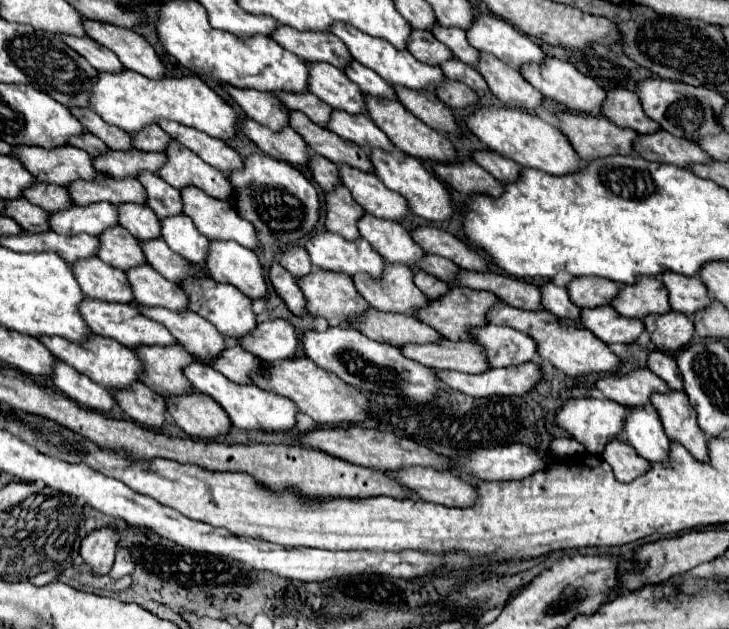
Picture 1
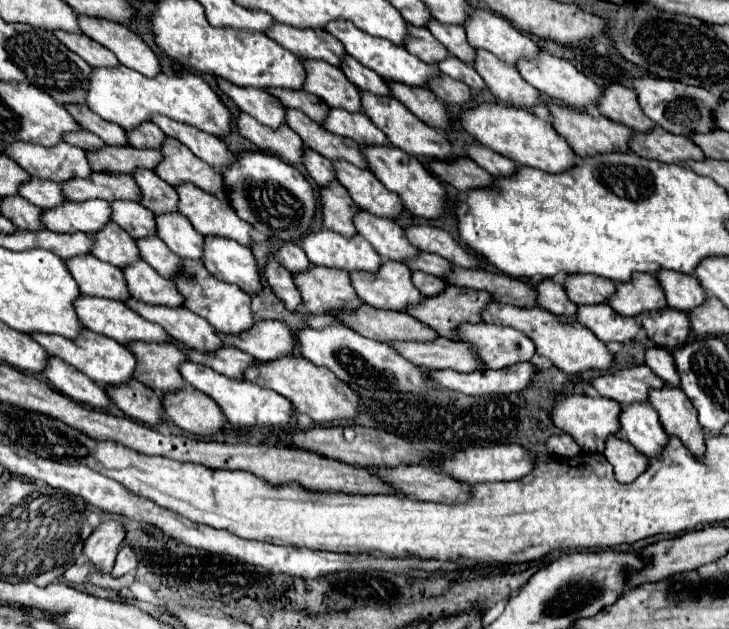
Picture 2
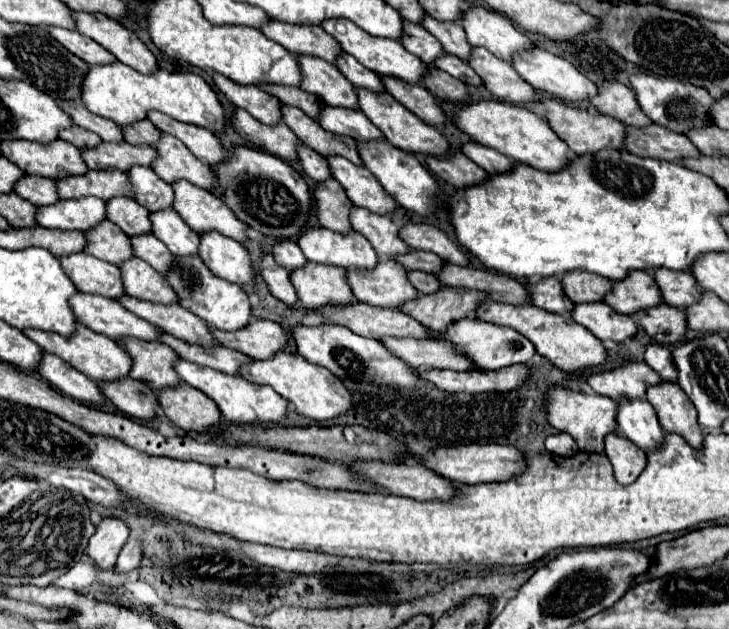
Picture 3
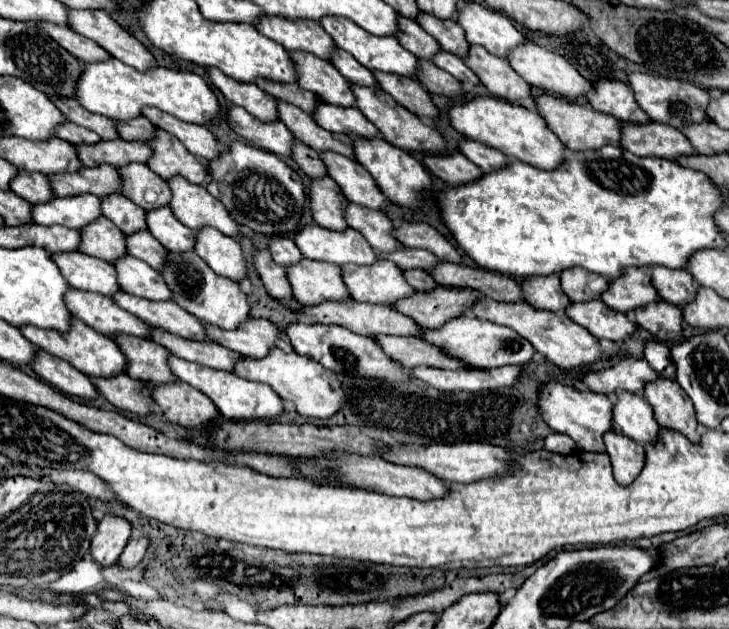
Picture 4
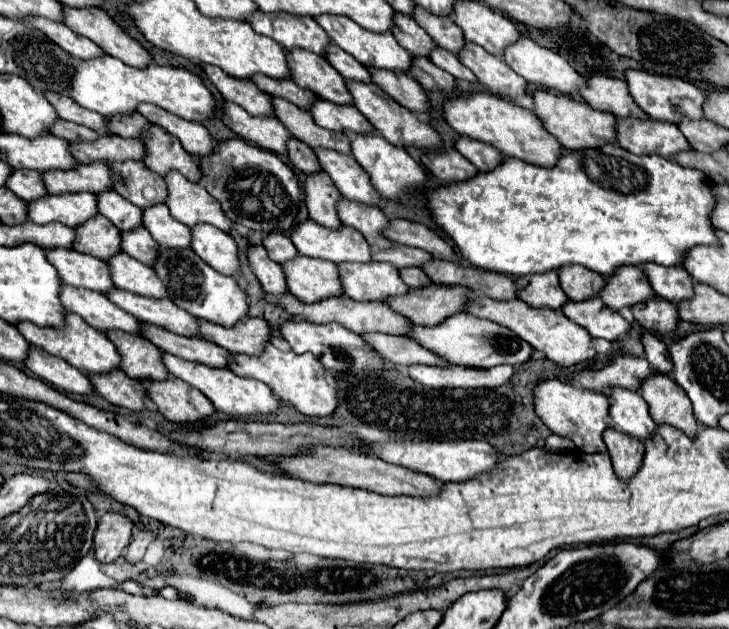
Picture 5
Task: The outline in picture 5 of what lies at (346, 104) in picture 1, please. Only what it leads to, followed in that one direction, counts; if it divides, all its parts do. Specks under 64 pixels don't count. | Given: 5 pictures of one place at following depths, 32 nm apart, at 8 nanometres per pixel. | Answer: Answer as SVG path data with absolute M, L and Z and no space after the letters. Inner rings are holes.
M288 52L288 64L292 64L292 78L300 88L306 88L314 92L318 98L324 98L334 104L354 104L354 98L346 86L346 80L340 76L340 72L330 66L326 60L320 60L320 56L312 56L312 52Z

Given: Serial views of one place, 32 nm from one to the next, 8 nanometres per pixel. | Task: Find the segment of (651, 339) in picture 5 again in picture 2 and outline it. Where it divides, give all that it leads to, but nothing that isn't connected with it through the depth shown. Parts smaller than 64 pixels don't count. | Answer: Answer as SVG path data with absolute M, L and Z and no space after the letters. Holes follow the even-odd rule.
M650 348L646 352L646 366L654 374L658 374L668 386L680 388L680 376L678 376L674 358L672 358L672 354L668 350L664 350L664 348Z

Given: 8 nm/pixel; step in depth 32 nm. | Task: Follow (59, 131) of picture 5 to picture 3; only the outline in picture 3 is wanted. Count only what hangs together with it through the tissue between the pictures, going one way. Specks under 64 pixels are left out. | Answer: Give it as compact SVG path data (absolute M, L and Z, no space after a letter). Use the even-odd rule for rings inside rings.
M80 126L72 128L72 130L64 130L60 132L60 138L78 146L78 148L96 148L102 144L102 140L94 134L94 132L88 132L88 130L82 130Z

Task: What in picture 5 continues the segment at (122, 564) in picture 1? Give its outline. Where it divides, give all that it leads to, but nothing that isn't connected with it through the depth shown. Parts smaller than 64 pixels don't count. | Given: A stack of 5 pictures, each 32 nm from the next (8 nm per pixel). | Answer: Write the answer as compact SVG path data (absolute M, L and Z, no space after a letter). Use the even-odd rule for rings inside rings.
M136 532L136 536L132 538L132 542L128 544L128 548L126 548L126 552L124 552L124 560L128 560L128 564L136 564L136 562L140 562L142 558L144 558L144 552L146 552L146 548L148 548L148 544L154 540L154 536L152 534L148 534L148 532Z

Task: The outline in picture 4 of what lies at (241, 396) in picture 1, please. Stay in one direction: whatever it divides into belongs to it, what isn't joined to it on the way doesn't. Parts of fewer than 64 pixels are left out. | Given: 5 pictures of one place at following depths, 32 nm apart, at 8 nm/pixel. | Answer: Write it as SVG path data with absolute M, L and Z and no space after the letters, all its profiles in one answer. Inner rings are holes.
M174 356L174 360L170 360L170 368L182 382L204 392L216 404L216 408L220 410L220 414L226 420L232 420L232 422L276 420L284 412L284 400L266 384L256 384L256 382L244 380L244 378L230 374L230 372L216 372L212 368L204 368L200 364L194 364L194 362L176 358L176 356Z

